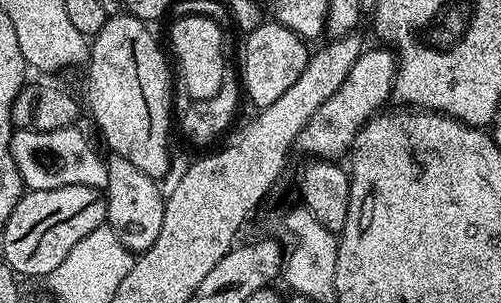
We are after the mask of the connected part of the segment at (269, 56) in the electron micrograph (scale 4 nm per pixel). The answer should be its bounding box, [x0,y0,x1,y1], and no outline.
[240,20,311,108]

